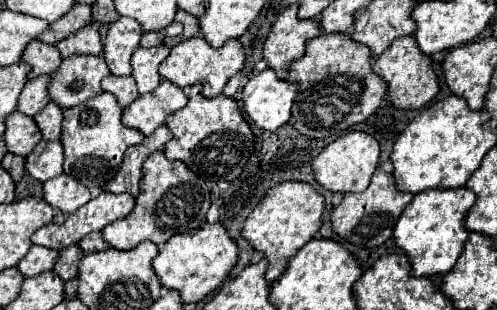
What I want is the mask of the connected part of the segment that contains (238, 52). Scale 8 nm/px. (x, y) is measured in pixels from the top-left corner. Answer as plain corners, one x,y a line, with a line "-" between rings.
192,37
172,47
170,55
160,63
160,75
178,87
190,87
194,83
202,83
204,85
202,93
208,97
216,97
224,91
228,79
244,69
244,63
246,63
246,53
238,39
230,39
220,49
214,49
204,37

